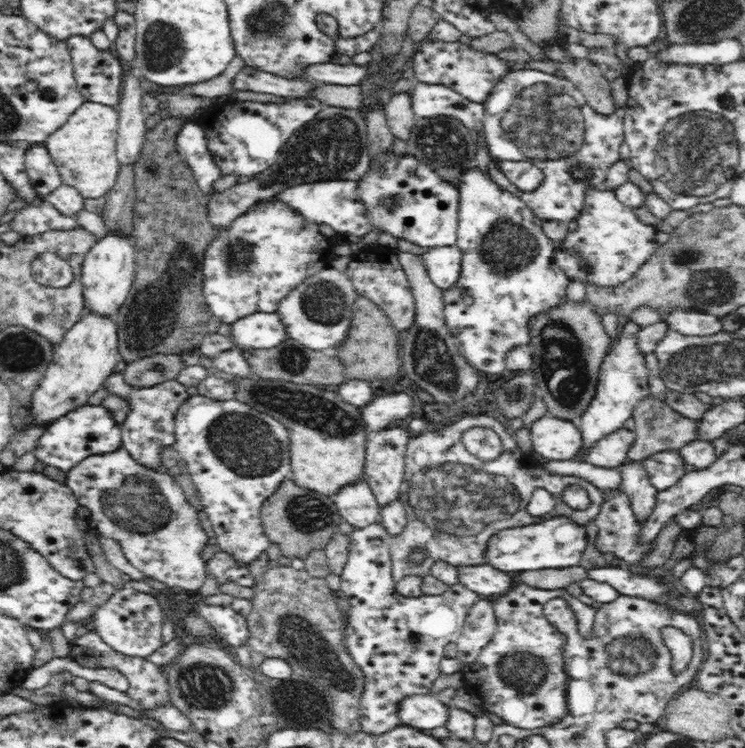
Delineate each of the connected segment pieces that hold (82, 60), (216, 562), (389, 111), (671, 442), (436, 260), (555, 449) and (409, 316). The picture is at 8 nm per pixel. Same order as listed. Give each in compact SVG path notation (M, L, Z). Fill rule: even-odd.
M72 37L65 41L72 56L72 63L74 63L73 73L75 74L78 90L85 98L85 101L116 107L121 92L122 66L119 60L109 52L97 50L92 45L90 38Z
M219 550L207 560L207 570L221 582L230 580L243 587L253 588L258 581L250 572L249 564L250 562L240 562L234 555Z
M413 89L404 93L385 95L385 97L387 99L384 102L385 116L394 137L408 140L418 120L413 109Z
M653 400L642 401L634 411L635 419L635 439L633 444L626 452L626 461L624 464L634 464L634 462L642 462L644 458L650 454L662 451L678 452L683 446L689 442L701 439L701 423L700 421L686 418L676 412L668 403Z
M454 246L427 249L422 255L430 281L443 293L456 286L462 275L462 251Z
M546 415L531 425L531 440L533 450L548 461L568 461L579 454L585 446L585 436L582 429L577 428L572 421Z
M386 248L365 249L352 256L345 272L353 282L357 294L371 298L381 308L398 329L405 331L412 326L415 316L415 302L407 276L397 259L397 251Z

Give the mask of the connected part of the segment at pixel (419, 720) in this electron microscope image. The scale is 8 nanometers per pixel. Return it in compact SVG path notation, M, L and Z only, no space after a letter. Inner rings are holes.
M434 694L410 697L401 704L400 715L404 725L423 732L445 727L450 718L448 707Z

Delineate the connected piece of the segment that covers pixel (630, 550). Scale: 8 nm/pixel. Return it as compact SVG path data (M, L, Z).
M618 494L605 501L594 519L600 529L597 547L602 552L613 552L617 558L628 563L638 562L652 544L639 546L635 542L641 526L634 519L628 498L624 494Z

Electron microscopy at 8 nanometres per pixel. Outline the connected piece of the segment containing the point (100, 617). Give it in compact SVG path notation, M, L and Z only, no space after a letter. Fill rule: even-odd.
M131 586L116 589L104 604L91 610L90 630L114 650L130 657L148 659L166 644L163 637L164 606L150 593L138 592Z

